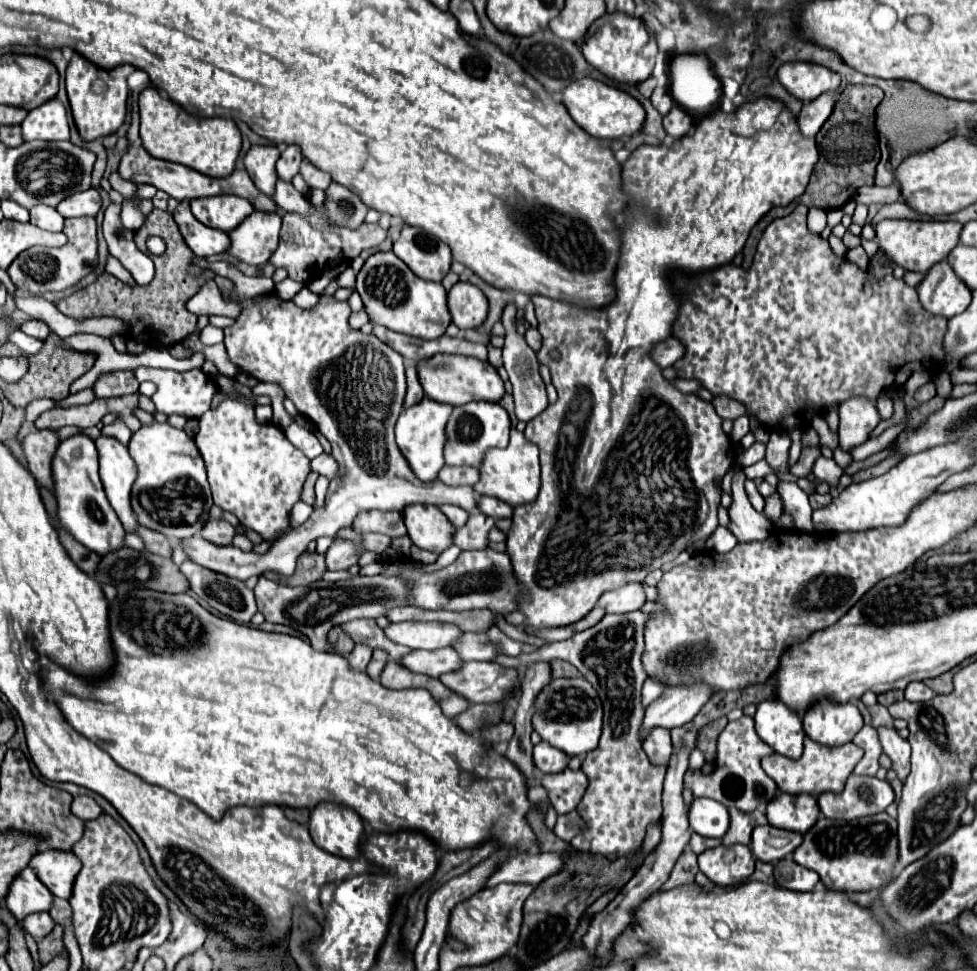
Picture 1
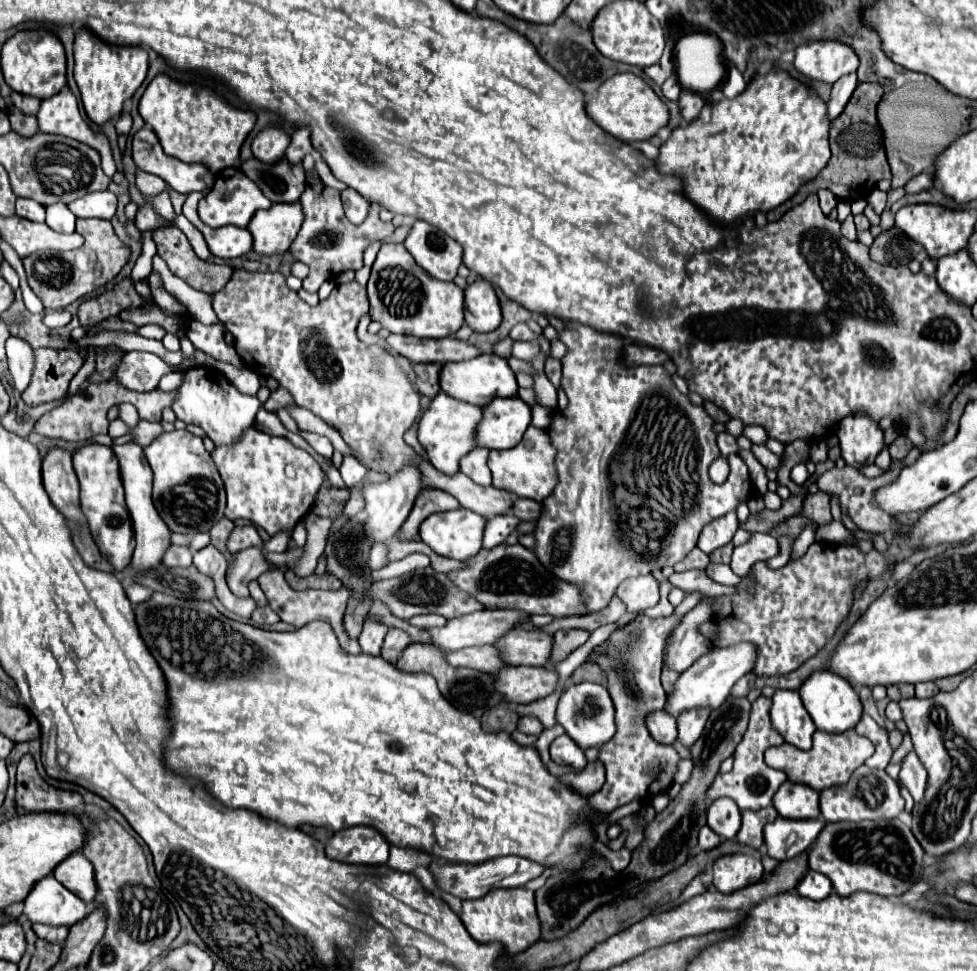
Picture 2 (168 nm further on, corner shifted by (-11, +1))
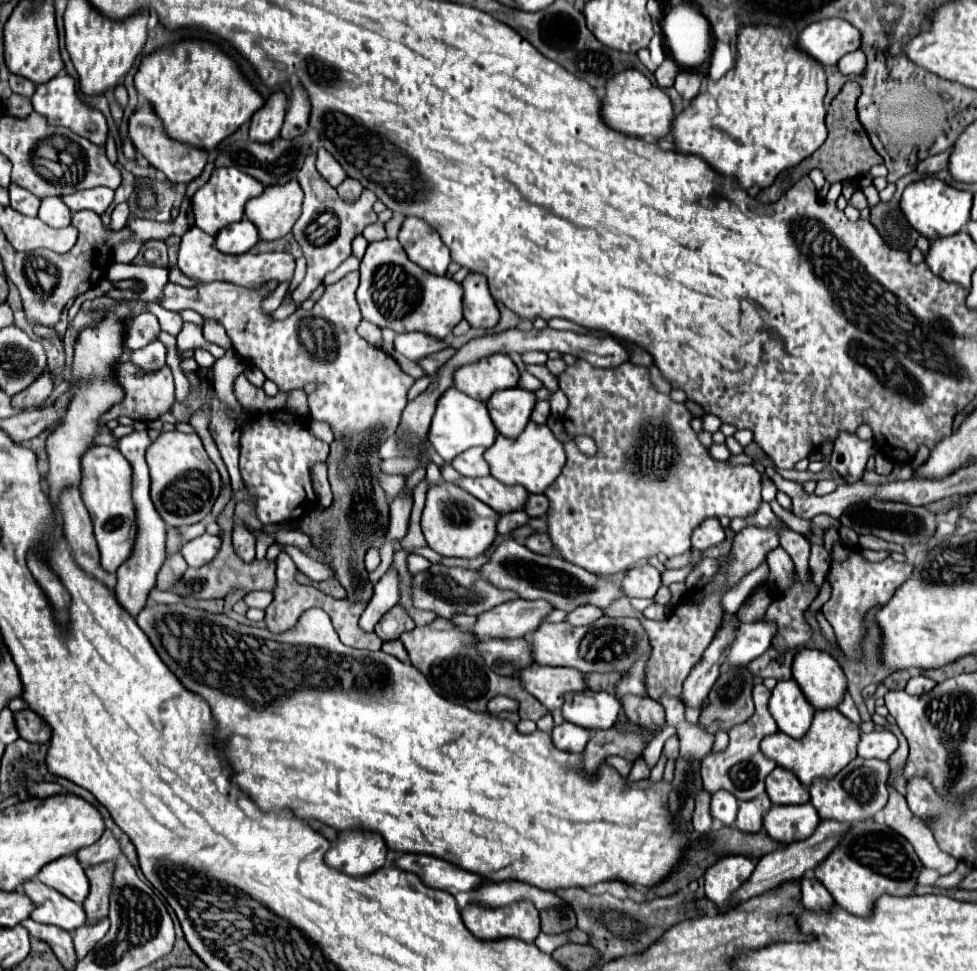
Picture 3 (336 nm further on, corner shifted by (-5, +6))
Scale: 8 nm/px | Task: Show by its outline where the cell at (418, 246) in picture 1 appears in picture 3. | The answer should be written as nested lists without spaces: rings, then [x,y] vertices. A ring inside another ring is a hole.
[[[407,217],[399,231],[399,243],[407,257],[421,269],[435,275],[445,275],[451,261],[449,249],[429,223],[419,217]]]

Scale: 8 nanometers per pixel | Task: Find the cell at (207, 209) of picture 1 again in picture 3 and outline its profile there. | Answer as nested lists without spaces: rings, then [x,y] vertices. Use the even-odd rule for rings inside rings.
[[[219,167],[211,173],[209,181],[191,197],[193,201],[193,213],[195,213],[195,225],[199,229],[203,229],[209,235],[217,235],[221,229],[225,229],[231,223],[241,221],[243,211],[245,211],[245,203],[255,197],[261,195],[263,185],[257,183],[257,179],[245,175],[243,171],[237,171],[237,167]]]

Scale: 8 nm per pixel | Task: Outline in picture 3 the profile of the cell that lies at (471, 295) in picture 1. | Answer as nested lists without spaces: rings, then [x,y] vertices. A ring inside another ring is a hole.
[[[469,273],[463,279],[463,315],[471,327],[491,329],[499,321],[499,309],[489,293],[487,279],[479,273]]]

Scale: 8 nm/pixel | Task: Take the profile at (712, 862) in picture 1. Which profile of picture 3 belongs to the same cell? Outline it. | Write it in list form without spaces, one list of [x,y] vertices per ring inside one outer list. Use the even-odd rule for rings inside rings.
[[[729,855],[719,859],[705,873],[707,899],[711,903],[717,903],[721,911],[733,909],[733,903],[729,903],[729,899],[733,899],[733,891],[737,891],[737,887],[741,887],[741,883],[749,879],[753,869],[755,869],[753,861],[743,855]]]

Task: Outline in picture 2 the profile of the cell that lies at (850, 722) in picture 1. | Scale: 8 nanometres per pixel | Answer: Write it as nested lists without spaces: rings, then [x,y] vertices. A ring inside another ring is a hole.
[[[817,670],[815,674],[811,674],[809,680],[805,680],[803,686],[799,688],[799,694],[801,694],[801,700],[807,708],[807,712],[811,714],[817,730],[841,734],[841,732],[853,730],[855,724],[863,716],[863,706],[861,706],[859,694],[849,686],[847,680],[843,680],[837,674],[831,674],[827,670]]]

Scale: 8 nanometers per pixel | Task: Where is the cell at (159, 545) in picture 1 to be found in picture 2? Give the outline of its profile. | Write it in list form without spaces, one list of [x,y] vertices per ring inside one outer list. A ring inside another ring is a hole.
[[[171,544],[163,556],[163,564],[165,566],[191,566],[191,550],[187,546],[177,546]]]

